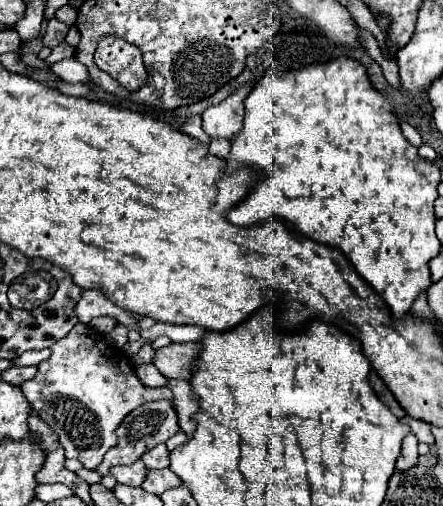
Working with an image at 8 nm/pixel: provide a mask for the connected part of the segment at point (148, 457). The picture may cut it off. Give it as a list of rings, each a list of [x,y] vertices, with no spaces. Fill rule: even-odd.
[[[158,444],[152,450],[148,450],[142,456],[142,462],[146,464],[146,468],[166,468],[166,466],[170,466],[170,452],[168,452],[166,444]]]

